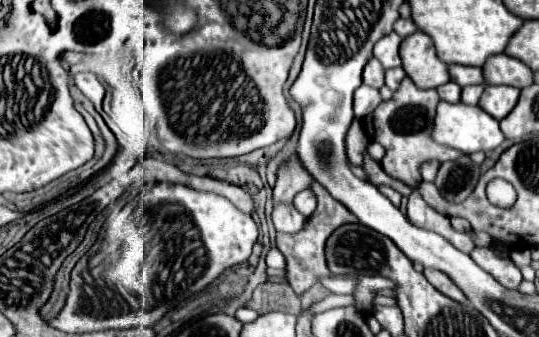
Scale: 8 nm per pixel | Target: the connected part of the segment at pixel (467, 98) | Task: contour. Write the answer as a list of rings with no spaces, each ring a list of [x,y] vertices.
[[[466,86],[462,88],[462,102],[464,104],[478,104],[480,96],[482,96],[484,86]]]

